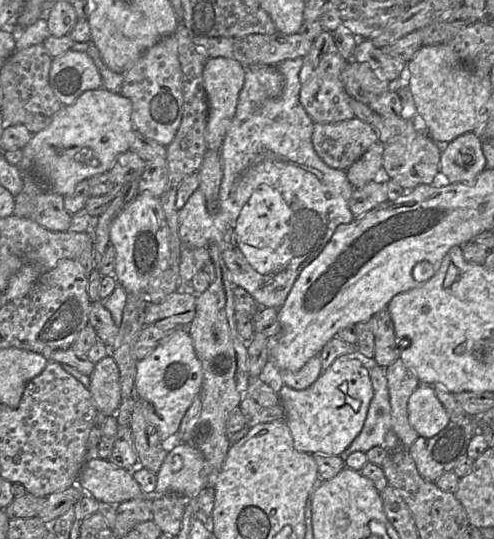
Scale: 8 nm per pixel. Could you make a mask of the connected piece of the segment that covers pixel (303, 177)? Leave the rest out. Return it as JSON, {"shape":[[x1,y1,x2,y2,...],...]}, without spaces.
{"shape":[[303,58,287,59,276,65,277,69,284,77,283,93,277,99,271,99,266,95,253,69,246,69,245,82,239,95,236,112,227,135,225,136,222,147,220,148,220,157,223,167,223,177,219,191,220,210,216,215,211,215,207,211,204,194,202,191,197,189,189,197,186,204,178,213,181,242,186,246,193,248,207,248,209,244,215,243,222,253,223,260,230,272,231,281,236,286,242,287,248,291,259,305,259,308,281,308,300,272,322,252,337,227,341,224,351,223,355,219,349,208,349,201,354,187,346,176,346,170,340,170,328,166,318,156,314,149,312,135,315,123,312,121,300,102,301,83,299,75,302,65]]}

